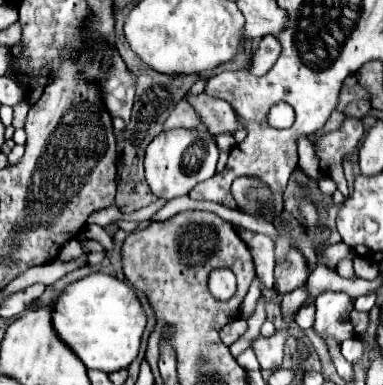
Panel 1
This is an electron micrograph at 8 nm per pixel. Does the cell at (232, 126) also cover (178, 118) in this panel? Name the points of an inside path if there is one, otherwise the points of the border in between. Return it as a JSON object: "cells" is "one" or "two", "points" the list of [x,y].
{"cells":"two","points":[[184,99],[190,106],[193,106],[196,114],[201,118],[202,126]]}

